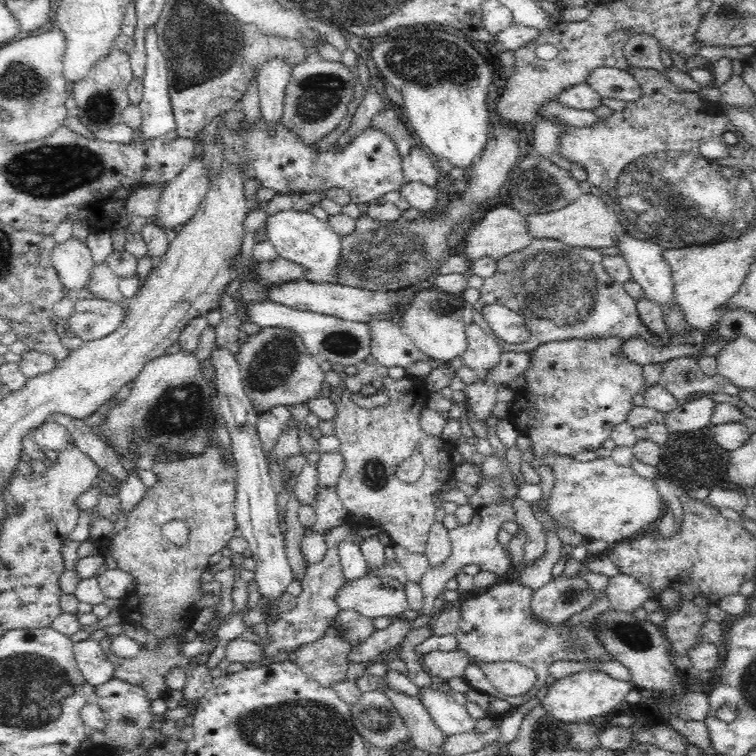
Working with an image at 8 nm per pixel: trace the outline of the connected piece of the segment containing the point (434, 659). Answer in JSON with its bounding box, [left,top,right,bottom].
[422,648,473,678]

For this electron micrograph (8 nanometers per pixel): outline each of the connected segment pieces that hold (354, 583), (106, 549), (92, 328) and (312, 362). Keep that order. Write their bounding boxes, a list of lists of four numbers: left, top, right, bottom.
[[334,575,408,618],[99,440,237,699],[60,298,125,342],[235,327,324,416]]

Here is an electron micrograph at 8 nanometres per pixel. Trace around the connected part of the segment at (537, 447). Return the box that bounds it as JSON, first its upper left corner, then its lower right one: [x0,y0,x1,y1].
[509,337,645,463]

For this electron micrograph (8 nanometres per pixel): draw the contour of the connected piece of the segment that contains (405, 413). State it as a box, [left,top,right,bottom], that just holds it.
[332,375,455,554]

